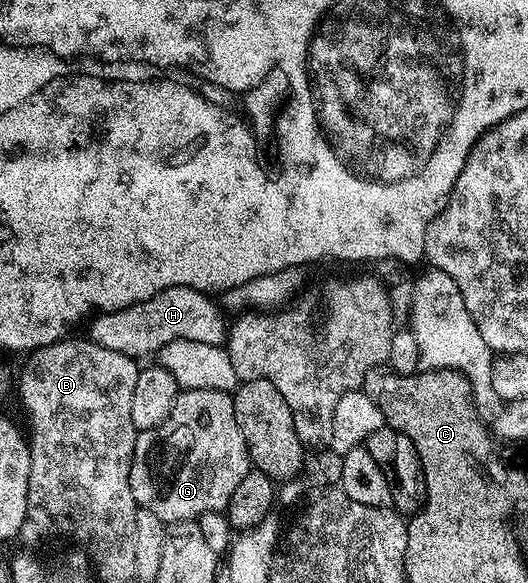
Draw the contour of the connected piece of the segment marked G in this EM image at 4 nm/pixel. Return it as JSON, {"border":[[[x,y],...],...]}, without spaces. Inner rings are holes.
{"border":[[[187,388],[179,391],[176,402],[168,414],[168,418],[164,418],[164,422],[160,422],[160,426],[156,426],[152,430],[139,432],[136,438],[136,446],[134,447],[132,462],[130,463],[132,498],[138,503],[139,508],[152,510],[152,514],[156,514],[156,518],[160,518],[167,526],[181,520],[197,520],[200,514],[225,512],[228,502],[232,502],[232,493],[236,491],[236,485],[244,478],[244,474],[250,472],[251,467],[248,446],[244,442],[244,434],[240,434],[240,422],[236,422],[233,395],[229,392],[221,392],[220,390],[192,390],[191,388]]]}

